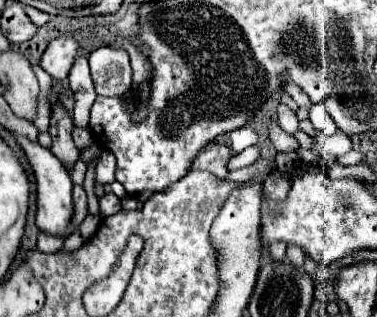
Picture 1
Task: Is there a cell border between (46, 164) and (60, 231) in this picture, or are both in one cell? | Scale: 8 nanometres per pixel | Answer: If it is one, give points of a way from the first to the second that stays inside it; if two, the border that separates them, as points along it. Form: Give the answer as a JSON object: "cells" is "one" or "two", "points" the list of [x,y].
{"cells":"one","points":[[55,185]]}

